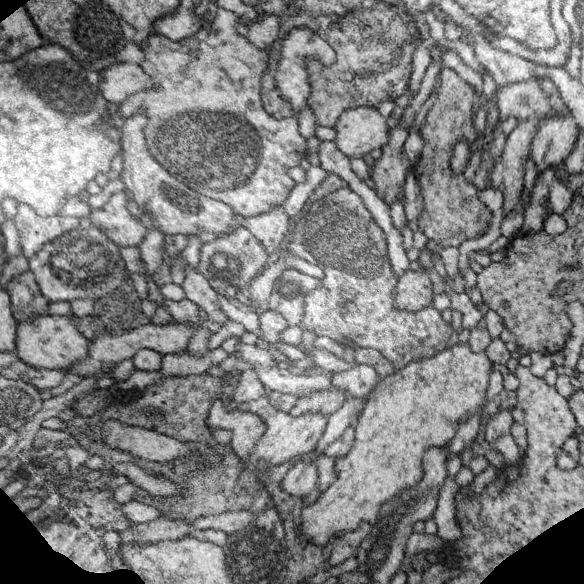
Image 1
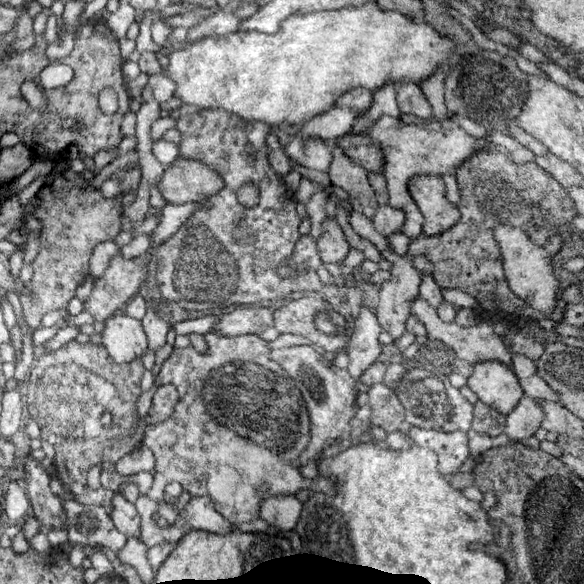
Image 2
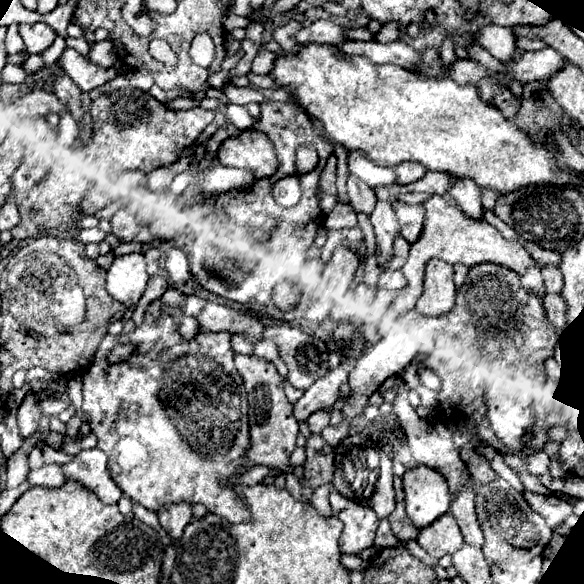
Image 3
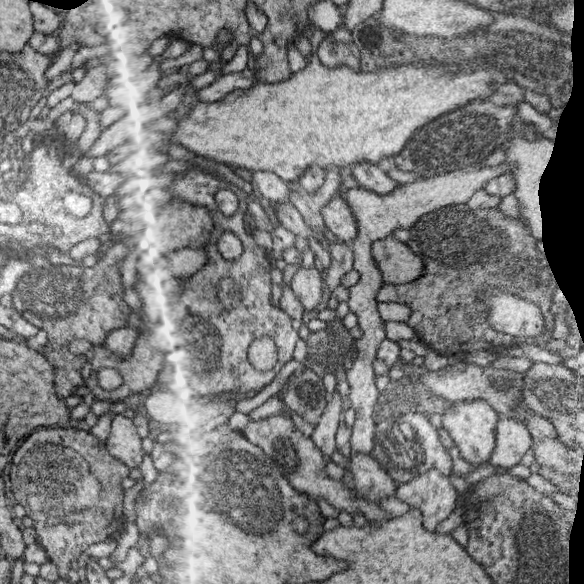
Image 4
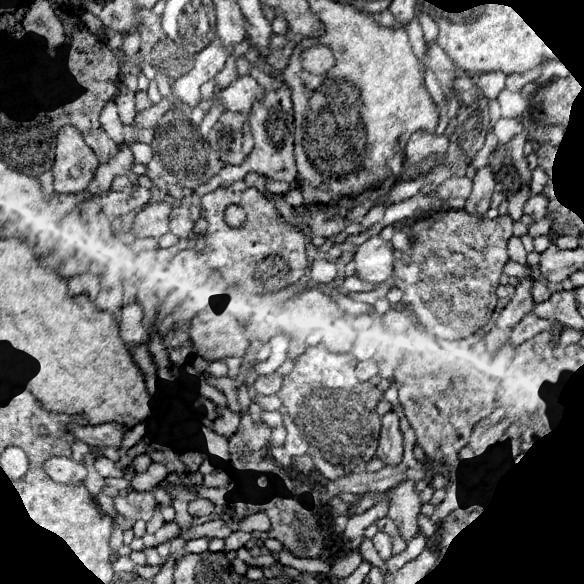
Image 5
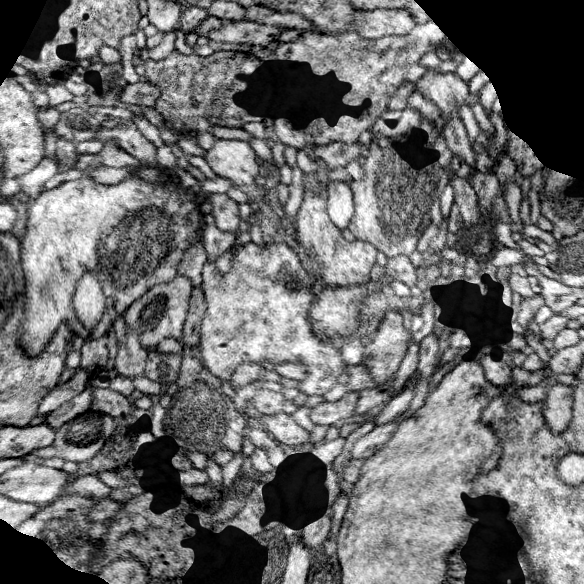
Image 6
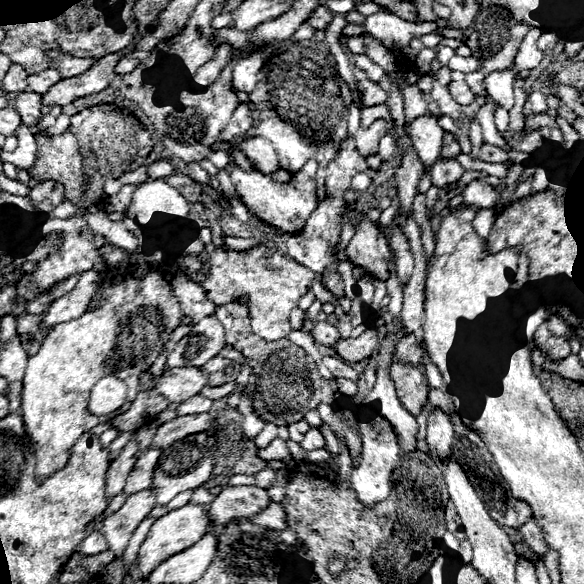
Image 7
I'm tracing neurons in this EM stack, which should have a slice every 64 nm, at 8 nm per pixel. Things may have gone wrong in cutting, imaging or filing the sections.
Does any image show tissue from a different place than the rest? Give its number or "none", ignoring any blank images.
none

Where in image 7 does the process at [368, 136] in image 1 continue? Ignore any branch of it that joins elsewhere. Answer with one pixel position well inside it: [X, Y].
[157, 203]

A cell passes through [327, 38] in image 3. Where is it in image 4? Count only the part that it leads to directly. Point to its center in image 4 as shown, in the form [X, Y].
[159, 110]

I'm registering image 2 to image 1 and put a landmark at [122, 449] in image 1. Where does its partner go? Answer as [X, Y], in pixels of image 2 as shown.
[537, 257]

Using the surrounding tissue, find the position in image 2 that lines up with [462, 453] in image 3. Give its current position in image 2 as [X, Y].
[510, 342]

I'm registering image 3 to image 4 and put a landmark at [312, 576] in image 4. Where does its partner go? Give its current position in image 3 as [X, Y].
[224, 515]

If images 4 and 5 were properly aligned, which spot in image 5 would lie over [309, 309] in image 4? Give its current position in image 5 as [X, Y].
[173, 202]

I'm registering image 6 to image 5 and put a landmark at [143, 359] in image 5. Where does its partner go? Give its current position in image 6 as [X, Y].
[426, 387]

